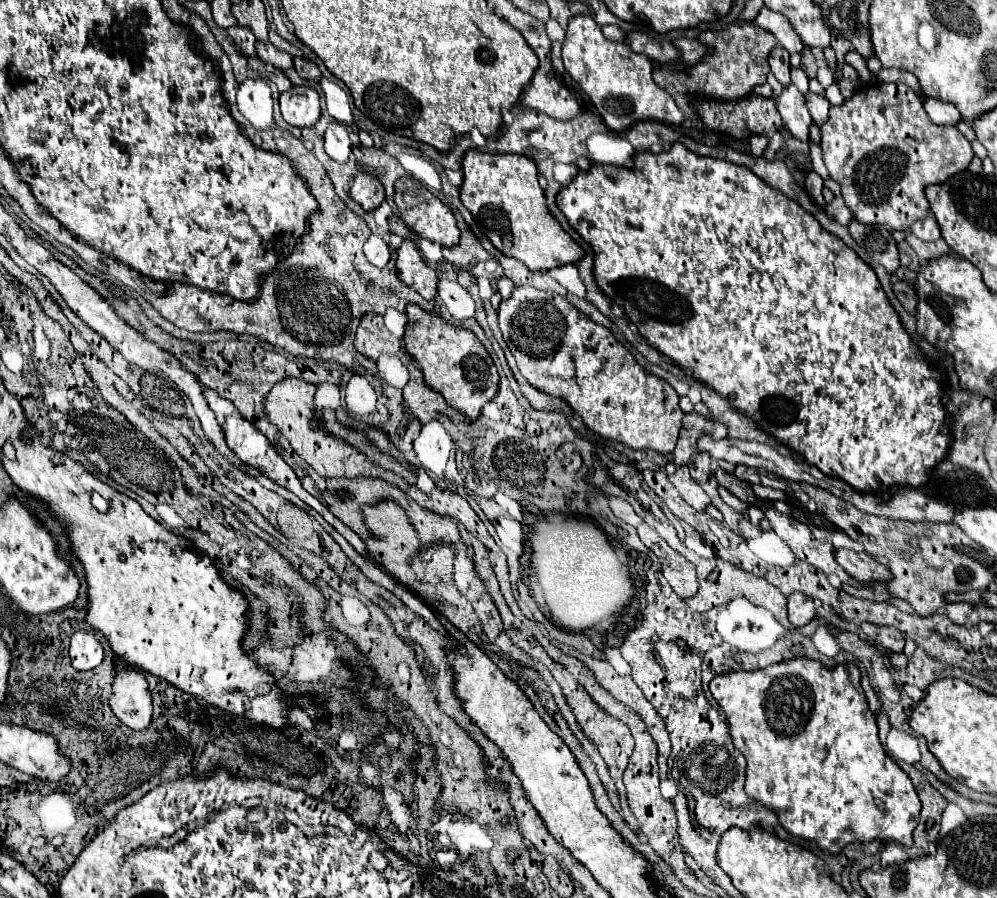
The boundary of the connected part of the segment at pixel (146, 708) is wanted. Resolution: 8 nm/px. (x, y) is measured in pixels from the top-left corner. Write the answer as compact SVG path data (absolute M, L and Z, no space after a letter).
M127 668L114 674L110 708L114 716L128 728L148 728L152 720L152 694L144 672Z

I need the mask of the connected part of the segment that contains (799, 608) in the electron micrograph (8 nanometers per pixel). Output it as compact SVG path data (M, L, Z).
M794 592L788 596L788 620L794 626L806 626L816 616L816 602L802 592Z

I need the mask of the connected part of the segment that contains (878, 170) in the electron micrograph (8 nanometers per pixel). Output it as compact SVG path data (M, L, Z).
M868 84L862 86L842 106L830 106L828 122L822 130L822 156L830 172L842 188L842 198L862 224L882 224L892 230L910 230L916 220L932 216L930 204L924 196L926 186L942 184L950 176L968 170L974 150L970 142L960 136L956 126L936 126L928 120L922 100L906 84Z

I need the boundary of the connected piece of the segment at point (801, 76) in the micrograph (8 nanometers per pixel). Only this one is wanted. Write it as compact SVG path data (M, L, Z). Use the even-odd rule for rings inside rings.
M792 68L792 84L802 92L806 94L808 92L808 76L802 68Z

